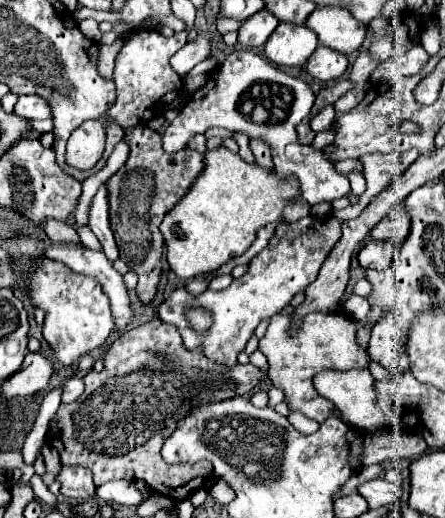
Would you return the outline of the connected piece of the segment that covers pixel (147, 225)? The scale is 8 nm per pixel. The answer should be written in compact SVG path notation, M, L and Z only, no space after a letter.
M146 125L126 129L126 139L130 143L130 157L126 165L112 175L112 185L106 185L110 193L110 221L120 259L138 275L136 295L144 305L150 305L162 275L162 233L158 227L164 215L188 193L196 177L202 173L204 155L188 147L176 153L166 153L162 149L162 135Z

